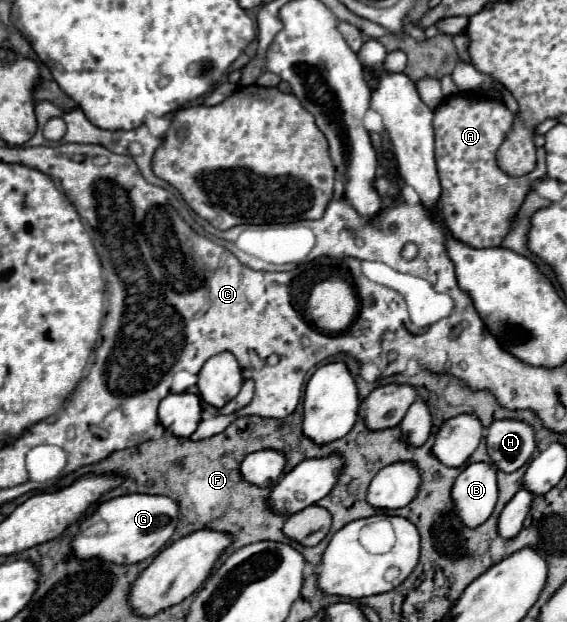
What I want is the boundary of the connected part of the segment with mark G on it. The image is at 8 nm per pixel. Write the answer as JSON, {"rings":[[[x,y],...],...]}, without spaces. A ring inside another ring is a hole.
{"rings":[[[127,494],[101,502],[95,512],[81,520],[77,534],[71,540],[77,560],[105,560],[111,564],[137,564],[155,556],[171,538],[177,526],[177,504],[167,496]]]}

